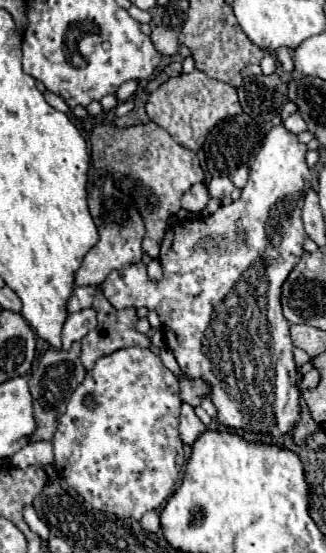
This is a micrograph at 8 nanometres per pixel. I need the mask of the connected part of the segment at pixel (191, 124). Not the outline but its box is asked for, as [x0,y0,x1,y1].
[145,70,241,152]

